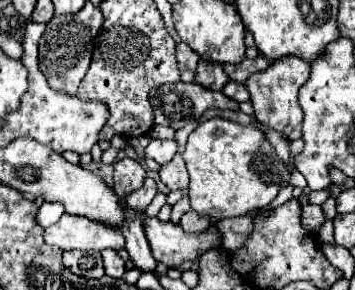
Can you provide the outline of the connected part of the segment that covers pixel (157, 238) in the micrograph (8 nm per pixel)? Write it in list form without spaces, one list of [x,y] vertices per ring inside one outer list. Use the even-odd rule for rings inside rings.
[[[145,217],[145,235],[149,237],[149,245],[155,261],[171,267],[179,267],[183,263],[193,263],[209,249],[221,245],[221,233],[215,225],[211,225],[203,233],[185,233],[179,225],[161,223],[157,217]]]

